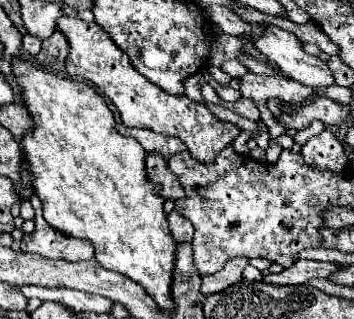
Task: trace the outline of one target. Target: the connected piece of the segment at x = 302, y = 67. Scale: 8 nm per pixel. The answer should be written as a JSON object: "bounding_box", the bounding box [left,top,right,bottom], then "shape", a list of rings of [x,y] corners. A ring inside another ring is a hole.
{"bounding_box":[254,25,334,89],"shape":[[[270,25],[264,37],[254,37],[254,47],[266,55],[268,61],[274,61],[282,73],[304,85],[314,89],[334,85],[334,75],[328,71],[328,65],[320,57],[308,55],[300,39],[290,31]]]}

